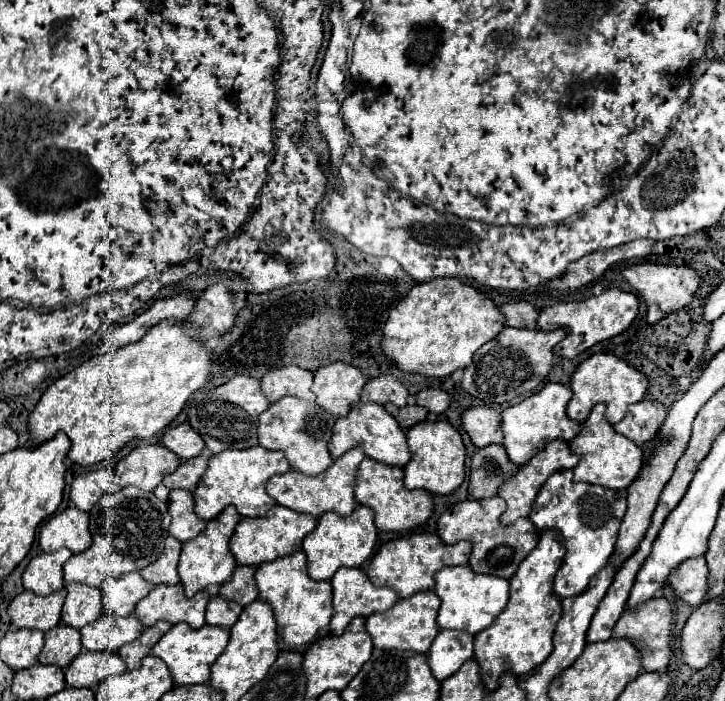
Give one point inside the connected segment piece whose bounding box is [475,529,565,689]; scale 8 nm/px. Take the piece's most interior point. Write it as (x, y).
(521, 638)

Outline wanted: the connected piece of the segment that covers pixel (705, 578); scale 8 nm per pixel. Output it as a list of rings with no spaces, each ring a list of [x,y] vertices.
[[[705,557],[683,561],[677,571],[669,575],[669,583],[673,585],[677,597],[681,597],[691,607],[697,607],[709,591],[709,567]]]

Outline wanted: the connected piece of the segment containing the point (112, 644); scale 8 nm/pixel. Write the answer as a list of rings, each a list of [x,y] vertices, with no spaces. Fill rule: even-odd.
[[[103,613],[97,621],[81,629],[81,639],[87,651],[117,651],[121,645],[137,639],[141,631],[143,623],[133,615],[113,617]]]

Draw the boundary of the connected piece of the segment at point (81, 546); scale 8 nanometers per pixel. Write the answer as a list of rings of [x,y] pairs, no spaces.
[[[69,507],[63,513],[55,513],[39,529],[39,545],[45,553],[61,547],[81,553],[91,545],[89,515],[77,507]]]

